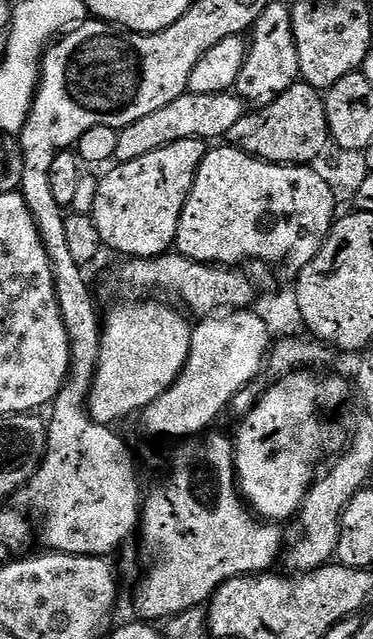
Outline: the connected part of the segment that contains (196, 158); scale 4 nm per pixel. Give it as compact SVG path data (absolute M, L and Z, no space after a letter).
M181 140L172 142L160 150L152 150L152 154L144 154L144 158L136 158L136 162L115 163L109 169L111 172L98 180L96 202L92 213L103 245L126 256L124 258L139 260L169 253L174 248L174 239L180 226L180 214L188 202L188 194L192 190L194 179L207 151L208 144L205 140Z

